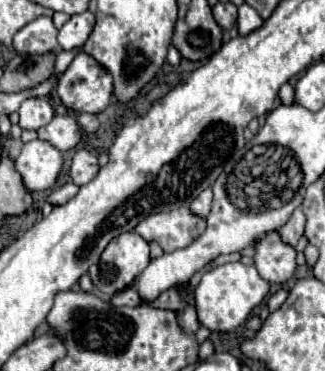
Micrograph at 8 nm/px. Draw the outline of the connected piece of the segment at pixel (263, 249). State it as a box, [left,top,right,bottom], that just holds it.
[253,230,295,284]

